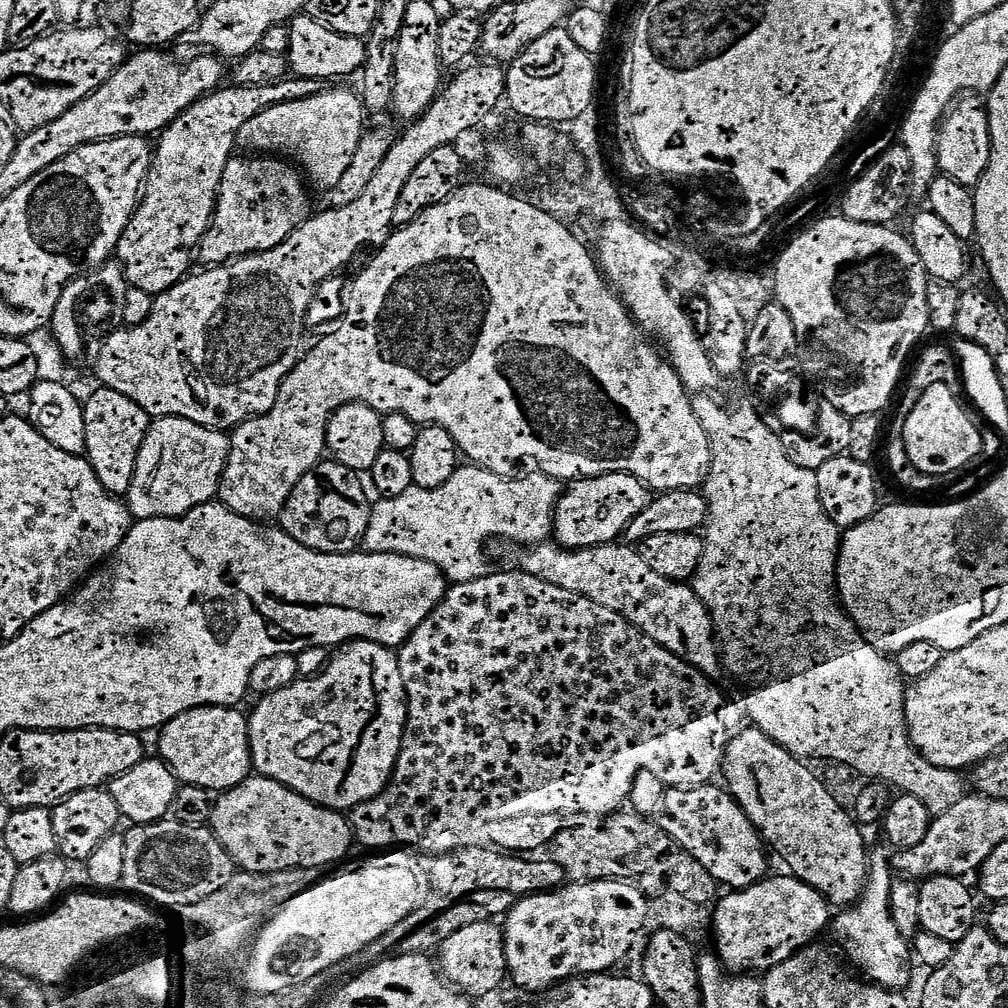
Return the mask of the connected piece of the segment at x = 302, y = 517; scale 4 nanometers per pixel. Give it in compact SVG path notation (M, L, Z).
M321 462L306 473L292 491L288 505L278 518L279 527L291 534L299 544L305 544L307 548L313 548L316 552L355 552L361 547L372 517L374 500L373 497L368 497L368 492L370 493L369 485L361 473L335 462Z

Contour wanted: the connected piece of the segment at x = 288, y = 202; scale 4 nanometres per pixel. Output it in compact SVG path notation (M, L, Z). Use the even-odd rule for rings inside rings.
M252 158L256 160L235 160L229 159L224 178L220 183L220 194L216 203L216 215L212 219L212 225L208 228L207 235L204 236L204 241L198 249L198 256L201 261L205 260L205 265L219 266L228 263L229 260L234 260L242 256L251 256L254 252L265 252L274 246L278 246L282 242L286 242L286 238L290 238L290 234L296 229L303 226L305 222L313 215L314 207L312 208L312 200L308 197L309 185L306 183L305 177L302 175L299 167L293 166L287 159L284 158Z

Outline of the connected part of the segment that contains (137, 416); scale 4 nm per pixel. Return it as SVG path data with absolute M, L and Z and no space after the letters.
M97 387L97 392L89 400L83 401L84 424L88 447L86 459L98 474L102 486L117 498L127 497L135 480L136 467L148 429L154 420L138 402L126 398L126 394L118 394L118 390Z

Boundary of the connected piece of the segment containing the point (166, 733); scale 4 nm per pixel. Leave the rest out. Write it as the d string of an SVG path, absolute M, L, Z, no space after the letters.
M236 706L227 708L195 708L159 729L159 759L171 768L181 785L193 784L213 794L236 788L253 775L252 738L248 732L249 717Z

